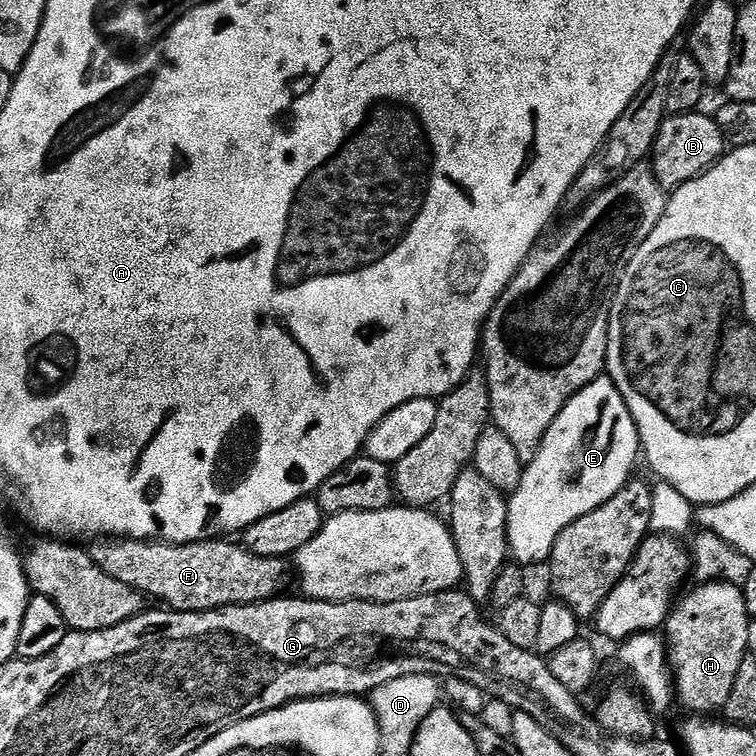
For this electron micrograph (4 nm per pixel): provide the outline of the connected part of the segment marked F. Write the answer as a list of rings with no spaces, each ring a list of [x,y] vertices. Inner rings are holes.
[[[100,538],[90,548],[90,555],[110,578],[118,578],[149,601],[161,600],[161,605],[174,612],[209,612],[215,608],[230,608],[233,604],[258,604],[279,597],[285,591],[284,583],[290,576],[290,564],[279,556],[259,556],[243,543],[228,544],[227,539],[199,540],[193,544],[166,544],[163,540],[130,540],[127,538]]]

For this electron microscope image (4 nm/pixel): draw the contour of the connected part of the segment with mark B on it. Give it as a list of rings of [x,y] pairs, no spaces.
[[[704,110],[687,112],[686,114],[667,115],[662,122],[662,126],[658,130],[658,138],[654,138],[654,146],[650,153],[650,167],[654,178],[658,182],[658,186],[664,188],[665,193],[671,194],[680,188],[686,182],[690,182],[694,178],[698,178],[706,170],[710,170],[720,161],[721,156],[726,151],[724,143],[724,135],[722,130],[718,130],[718,122],[715,115],[704,113]]]

